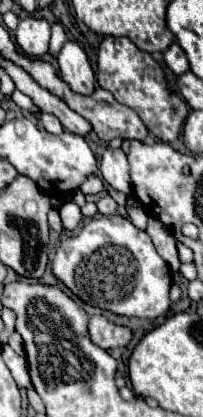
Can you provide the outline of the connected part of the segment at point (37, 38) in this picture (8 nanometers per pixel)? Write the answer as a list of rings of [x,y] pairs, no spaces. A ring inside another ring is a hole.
[[[28,17],[20,21],[16,29],[16,43],[18,47],[34,59],[40,59],[48,53],[48,43],[50,43],[50,25],[44,19],[34,19]]]

